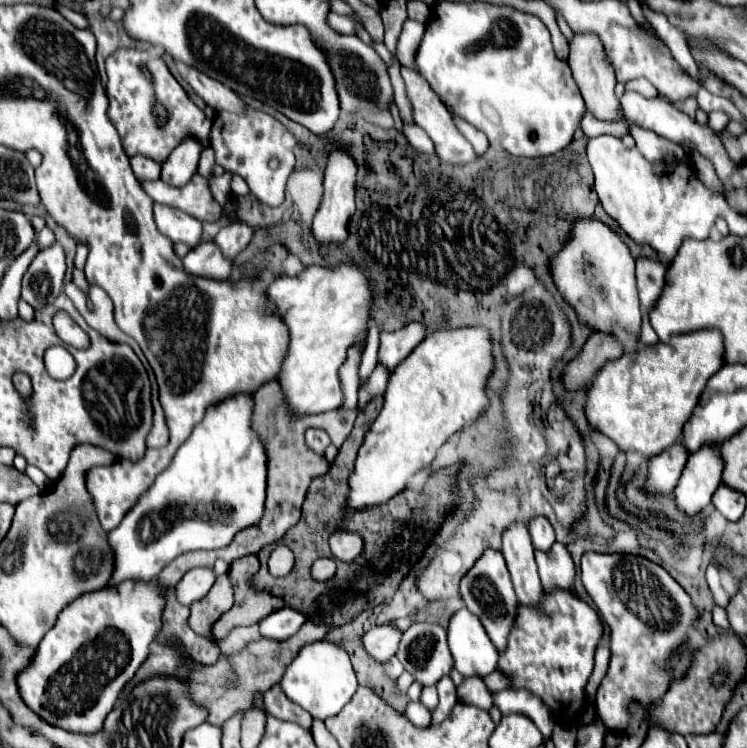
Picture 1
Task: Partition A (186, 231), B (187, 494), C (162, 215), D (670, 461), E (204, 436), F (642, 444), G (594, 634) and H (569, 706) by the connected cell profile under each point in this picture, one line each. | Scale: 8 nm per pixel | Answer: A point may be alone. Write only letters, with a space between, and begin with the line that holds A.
A C
B E
D
F
G H

